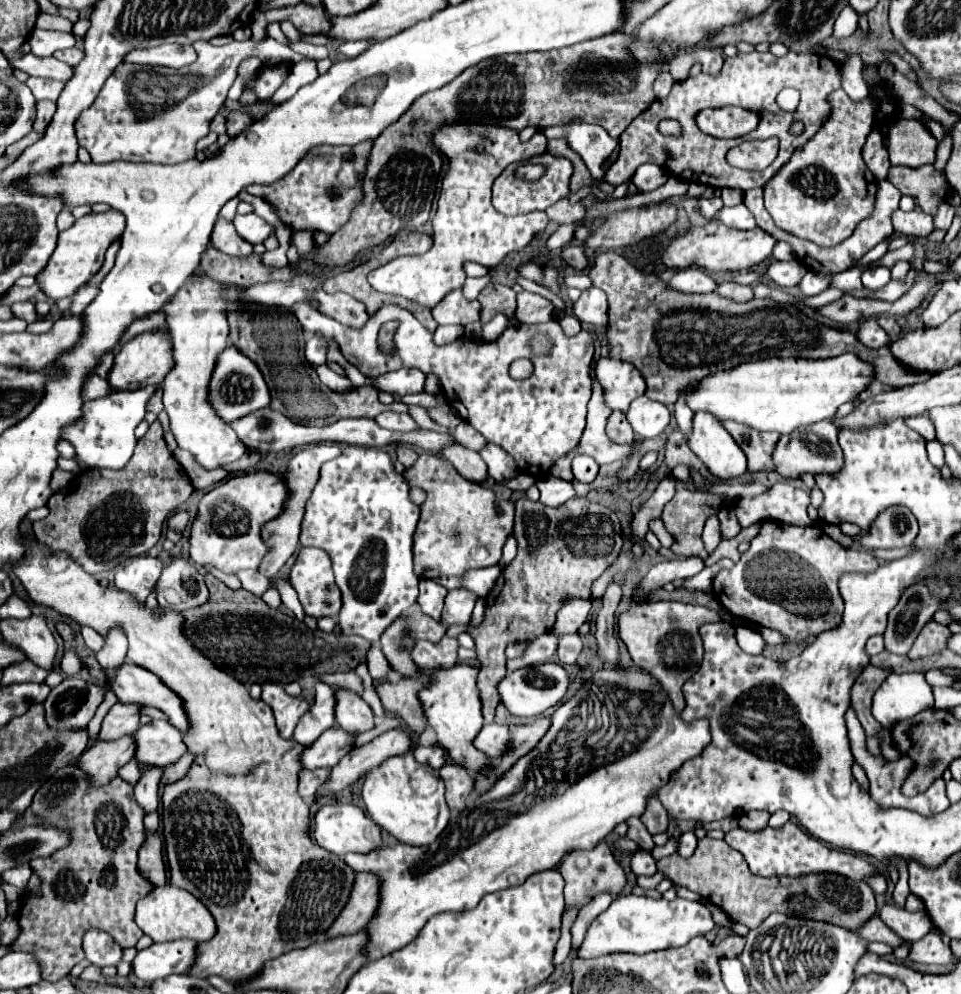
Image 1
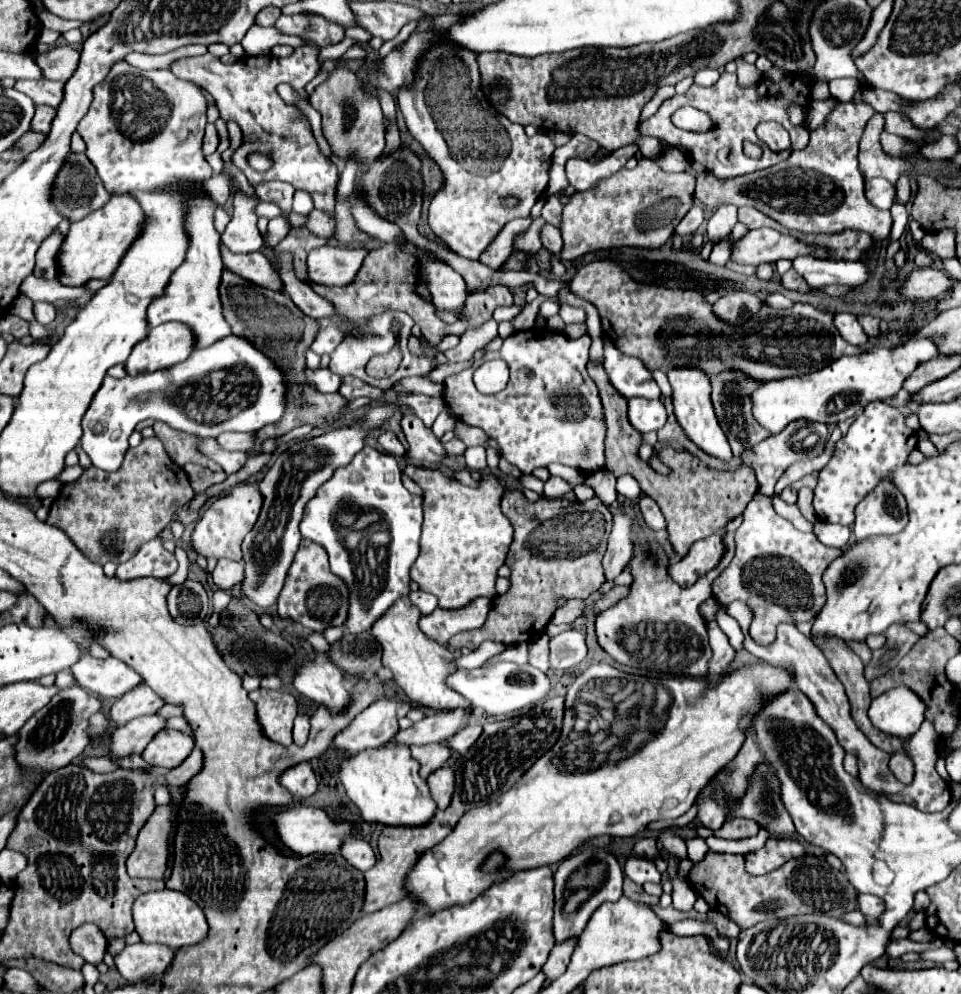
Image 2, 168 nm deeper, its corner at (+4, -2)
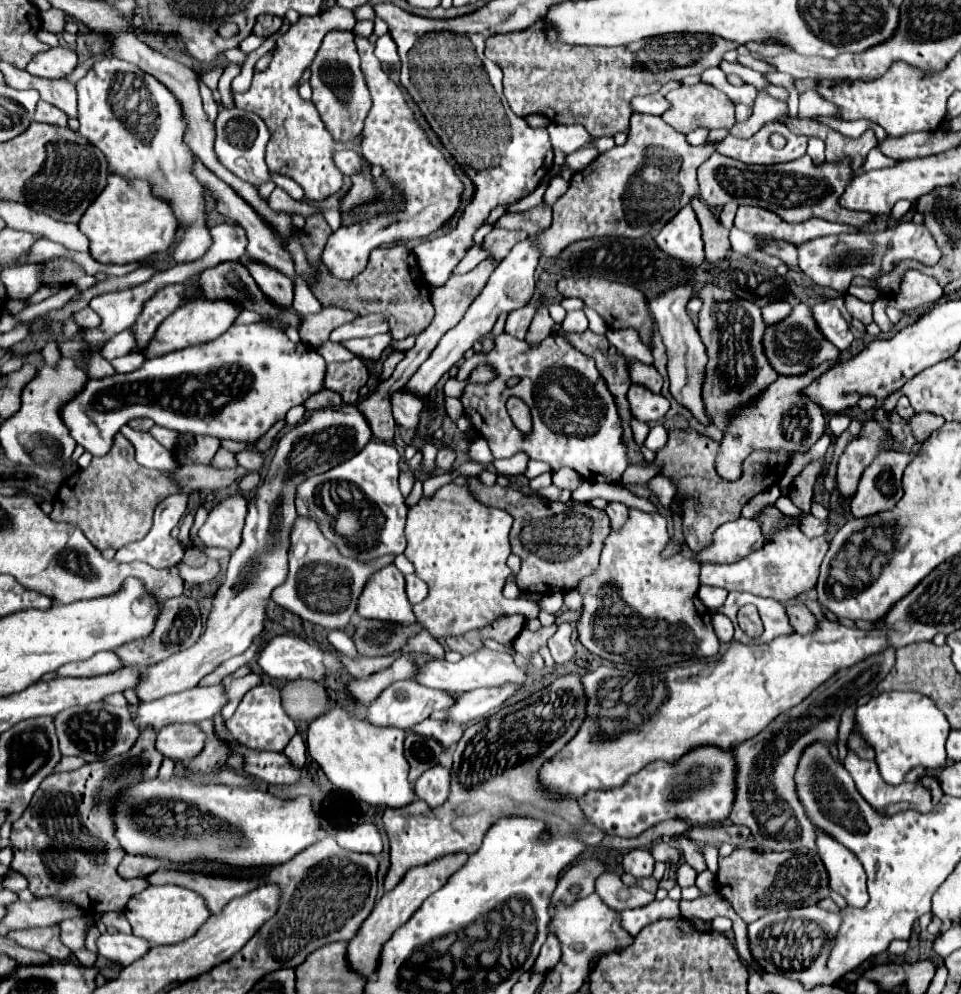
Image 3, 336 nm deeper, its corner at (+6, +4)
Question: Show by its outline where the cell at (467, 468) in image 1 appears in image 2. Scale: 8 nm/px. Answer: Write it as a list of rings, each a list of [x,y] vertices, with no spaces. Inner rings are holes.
[[[405,416],[401,420],[401,428],[409,442],[409,456],[413,460],[439,464],[445,458],[449,458],[439,438],[421,420],[417,420],[417,416]]]

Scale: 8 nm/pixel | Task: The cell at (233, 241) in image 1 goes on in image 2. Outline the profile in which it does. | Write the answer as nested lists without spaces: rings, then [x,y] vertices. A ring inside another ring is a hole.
[[[221,248],[221,256],[223,256],[223,264],[231,272],[235,272],[237,276],[245,276],[247,280],[253,280],[259,286],[265,286],[265,288],[271,288],[271,290],[281,288],[281,280],[273,272],[265,254],[253,252],[249,256],[239,256],[239,254],[229,252],[229,248]]]

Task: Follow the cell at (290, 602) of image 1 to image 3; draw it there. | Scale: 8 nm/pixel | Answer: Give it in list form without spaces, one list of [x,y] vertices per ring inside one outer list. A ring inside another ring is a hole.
[[[295,734],[293,740],[287,744],[287,748],[283,750],[283,754],[289,758],[291,766],[295,766],[297,770],[301,770],[305,766],[305,758],[307,758],[307,748],[305,742],[301,738],[301,734]]]

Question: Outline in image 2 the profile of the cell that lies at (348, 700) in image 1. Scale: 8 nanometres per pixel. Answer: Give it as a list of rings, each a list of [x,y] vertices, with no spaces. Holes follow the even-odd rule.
[[[313,662],[297,670],[293,684],[299,694],[317,704],[325,704],[329,712],[345,712],[349,708],[349,688],[343,684],[343,672],[331,662]]]

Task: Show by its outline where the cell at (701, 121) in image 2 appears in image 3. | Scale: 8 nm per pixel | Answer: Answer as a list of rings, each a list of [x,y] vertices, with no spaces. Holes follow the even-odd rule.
[[[657,92],[649,96],[635,96],[631,100],[631,110],[633,114],[655,114],[661,116],[669,108],[669,102]]]

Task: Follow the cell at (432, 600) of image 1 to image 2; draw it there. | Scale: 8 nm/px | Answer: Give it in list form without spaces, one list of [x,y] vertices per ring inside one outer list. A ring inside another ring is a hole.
[[[423,590],[411,592],[411,594],[409,594],[409,600],[419,608],[421,614],[431,614],[431,612],[437,608],[437,598],[435,598],[433,594],[423,592]]]

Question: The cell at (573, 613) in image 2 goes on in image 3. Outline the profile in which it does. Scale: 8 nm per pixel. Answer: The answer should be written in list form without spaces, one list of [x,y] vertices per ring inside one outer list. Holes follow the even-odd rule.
[[[553,624],[551,628],[539,628],[537,632],[523,630],[523,632],[519,634],[519,638],[515,640],[515,650],[517,650],[517,654],[521,654],[521,656],[525,658],[525,662],[529,662],[531,656],[533,656],[541,646],[547,644],[547,640],[555,634],[555,630],[557,630],[555,624]]]

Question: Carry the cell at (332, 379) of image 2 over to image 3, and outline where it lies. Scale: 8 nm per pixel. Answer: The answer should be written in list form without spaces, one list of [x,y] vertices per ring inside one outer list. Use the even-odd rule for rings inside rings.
[[[263,322],[247,326],[235,324],[211,342],[187,346],[157,358],[149,358],[135,372],[115,374],[101,380],[87,380],[79,394],[65,402],[59,414],[73,440],[93,456],[105,456],[111,450],[113,436],[119,432],[119,428],[131,418],[139,416],[147,416],[155,424],[177,430],[181,434],[209,435],[255,446],[257,440],[277,420],[285,418],[289,408],[303,404],[311,394],[323,388],[323,376],[325,362],[323,358],[319,358],[315,348],[303,342],[293,344],[279,328],[267,326]]]

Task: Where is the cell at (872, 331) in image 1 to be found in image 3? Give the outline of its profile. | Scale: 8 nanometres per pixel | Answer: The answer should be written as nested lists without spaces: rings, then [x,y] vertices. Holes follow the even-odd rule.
[[[819,302],[811,308],[811,314],[819,326],[819,332],[823,334],[823,338],[827,338],[827,342],[837,346],[839,350],[847,350],[851,346],[853,334],[849,332],[849,324],[835,306]]]

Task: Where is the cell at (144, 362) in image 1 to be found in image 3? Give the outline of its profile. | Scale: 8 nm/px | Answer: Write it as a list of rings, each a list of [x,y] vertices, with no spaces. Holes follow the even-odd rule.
[[[197,298],[191,300],[187,304],[183,304],[181,308],[177,308],[171,318],[167,318],[159,330],[155,332],[153,340],[149,342],[149,346],[145,348],[145,356],[147,358],[155,358],[155,356],[163,356],[167,352],[173,350],[181,350],[185,346],[193,346],[193,344],[203,344],[209,340],[219,338],[227,328],[231,328],[231,324],[235,322],[235,318],[239,316],[243,308],[235,306],[235,302],[227,302],[227,298],[221,298],[219,302],[211,302],[207,298]]]

